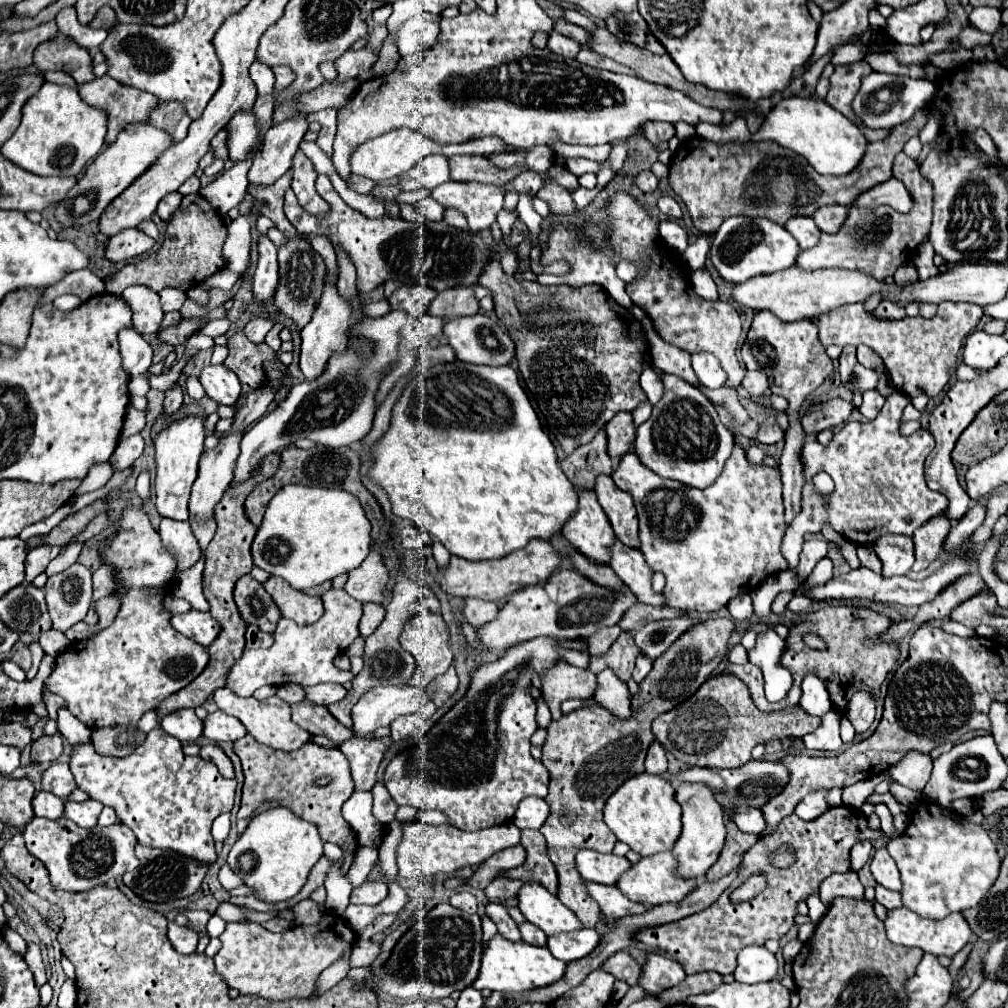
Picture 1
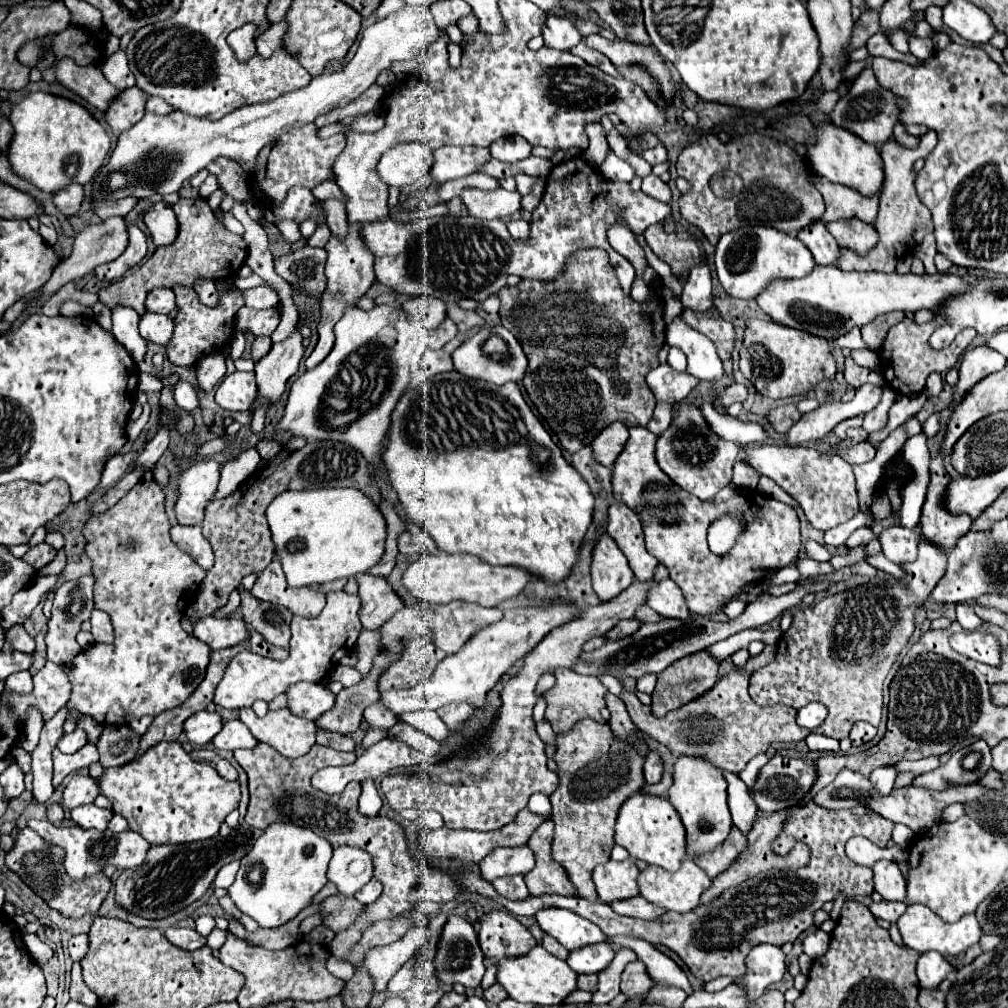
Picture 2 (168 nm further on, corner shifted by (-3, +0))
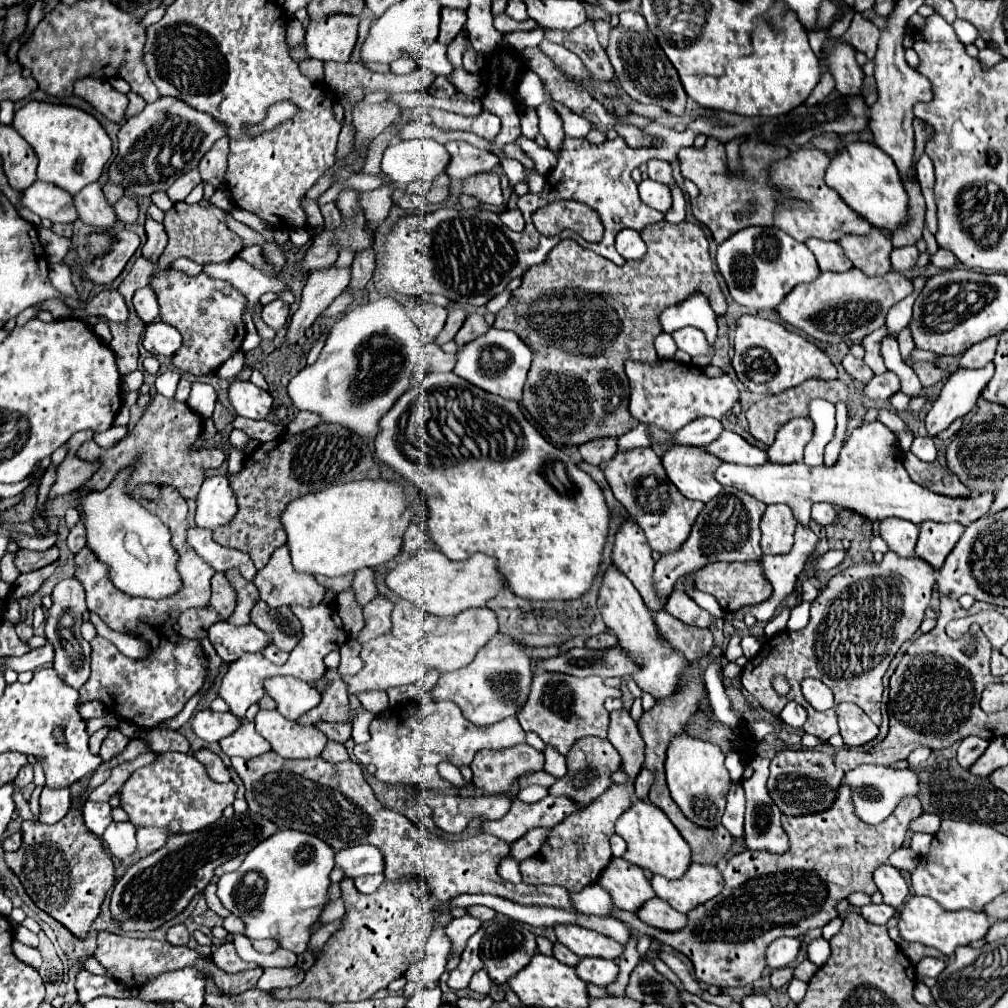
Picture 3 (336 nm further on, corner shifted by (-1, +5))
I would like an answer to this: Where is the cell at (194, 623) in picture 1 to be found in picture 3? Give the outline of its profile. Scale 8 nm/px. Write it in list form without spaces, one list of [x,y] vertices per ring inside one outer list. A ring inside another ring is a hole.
[[[215,622],[209,630],[209,640],[219,652],[223,662],[233,662],[243,652],[261,652],[267,646],[267,634],[261,632],[253,622],[233,626],[229,622]]]

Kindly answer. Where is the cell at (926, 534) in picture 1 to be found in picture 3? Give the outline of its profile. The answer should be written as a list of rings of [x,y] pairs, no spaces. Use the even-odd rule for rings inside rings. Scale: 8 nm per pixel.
[[[887,552],[879,564],[859,562],[841,570],[827,582],[825,590],[821,590],[811,604],[811,620],[803,630],[779,632],[767,638],[759,654],[745,664],[741,672],[743,688],[771,714],[781,712],[791,700],[807,708],[809,718],[803,730],[819,736],[823,742],[827,742],[833,734],[839,734],[837,712],[813,710],[801,694],[803,678],[821,680],[833,690],[835,704],[859,704],[859,708],[877,726],[881,726],[881,678],[901,644],[919,630],[933,586],[935,568],[931,568],[923,558],[901,558],[895,552]],[[775,676],[785,676],[789,682],[791,690],[785,696],[773,690]]]

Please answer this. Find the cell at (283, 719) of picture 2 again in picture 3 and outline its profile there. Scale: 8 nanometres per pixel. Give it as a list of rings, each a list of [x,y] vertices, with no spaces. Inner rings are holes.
[[[259,710],[255,730],[271,744],[273,752],[283,758],[315,758],[327,742],[327,736],[315,730],[315,726],[291,722],[277,710]]]

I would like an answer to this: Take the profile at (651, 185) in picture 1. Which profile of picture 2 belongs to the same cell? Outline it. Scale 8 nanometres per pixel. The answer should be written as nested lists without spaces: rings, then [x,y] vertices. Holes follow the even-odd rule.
[[[647,175],[647,177],[643,179],[641,191],[647,193],[649,197],[661,201],[661,203],[669,203],[669,201],[671,201],[671,189],[669,189],[669,185],[665,185],[665,183],[663,183],[659,177],[655,177],[655,175]]]

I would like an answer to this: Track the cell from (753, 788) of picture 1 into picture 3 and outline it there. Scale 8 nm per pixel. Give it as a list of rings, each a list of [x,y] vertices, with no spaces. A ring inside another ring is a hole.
[[[781,750],[771,760],[771,776],[767,780],[767,790],[771,800],[787,816],[811,814],[813,810],[823,810],[831,806],[843,778],[843,770],[833,764],[833,756],[819,750]]]

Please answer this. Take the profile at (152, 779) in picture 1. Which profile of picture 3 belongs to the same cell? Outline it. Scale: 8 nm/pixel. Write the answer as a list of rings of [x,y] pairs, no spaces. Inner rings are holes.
[[[161,752],[155,756],[155,760],[151,764],[135,770],[127,778],[127,782],[119,790],[119,800],[121,800],[121,808],[129,814],[129,822],[135,824],[137,828],[139,826],[157,826],[171,834],[181,834],[181,832],[195,832],[195,830],[215,824],[221,818],[223,810],[235,802],[235,794],[237,794],[235,782],[221,784],[221,782],[211,780],[205,766],[199,760],[195,760],[191,754]]]

